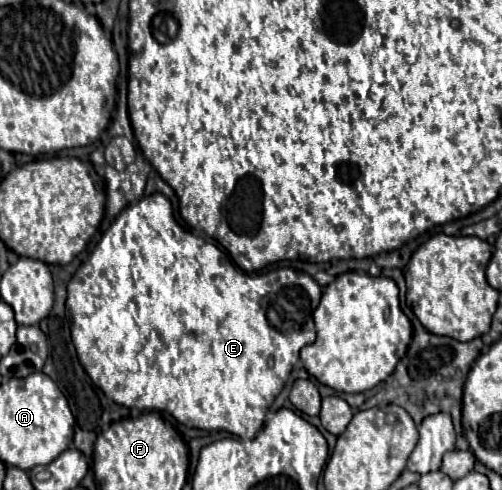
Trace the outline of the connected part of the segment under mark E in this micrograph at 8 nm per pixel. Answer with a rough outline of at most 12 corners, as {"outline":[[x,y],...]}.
{"outline":[[164,194],[68,282],[116,404],[254,438],[322,288]]}

